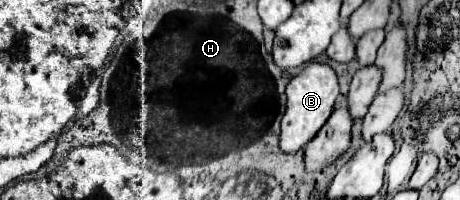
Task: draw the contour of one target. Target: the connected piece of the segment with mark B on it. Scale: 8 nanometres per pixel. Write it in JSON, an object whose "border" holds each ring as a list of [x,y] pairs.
{"border":[[[322,63],[306,65],[306,69],[288,83],[286,87],[288,101],[286,101],[286,113],[282,117],[282,133],[280,133],[280,149],[284,153],[296,153],[316,137],[316,133],[328,121],[338,93],[340,91],[338,91],[338,79],[334,69]]]}

